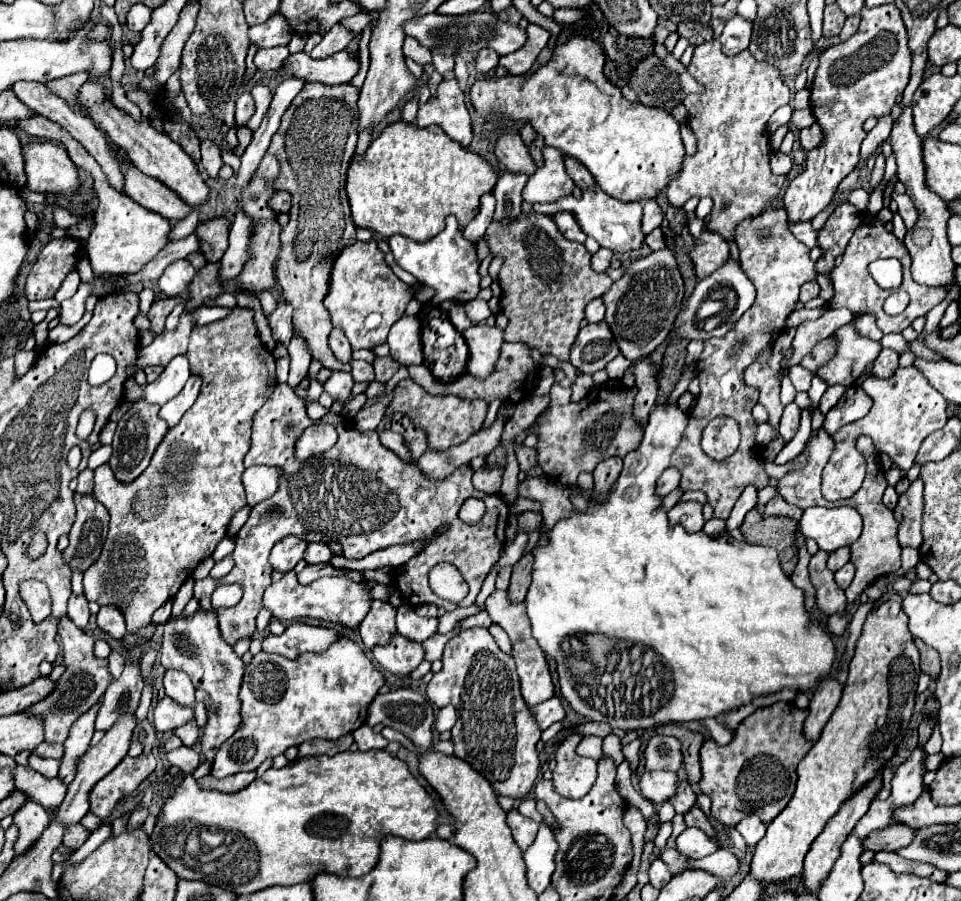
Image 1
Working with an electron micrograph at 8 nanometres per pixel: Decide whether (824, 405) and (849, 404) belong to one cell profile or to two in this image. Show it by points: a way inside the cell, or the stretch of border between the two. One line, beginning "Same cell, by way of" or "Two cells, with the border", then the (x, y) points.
Two cells, with the border (825, 416), (833, 406), (837, 405), (841, 396), (850, 387)

